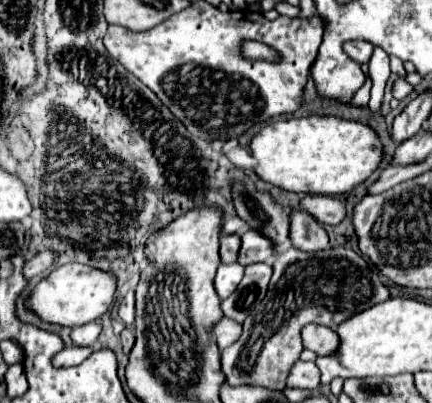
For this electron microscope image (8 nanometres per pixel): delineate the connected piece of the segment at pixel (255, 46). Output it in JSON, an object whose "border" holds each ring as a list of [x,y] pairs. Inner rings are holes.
{"border":[[[248,41],[244,47],[242,47],[244,55],[250,57],[250,59],[276,59],[274,51],[262,43],[256,43],[256,41]]]}

